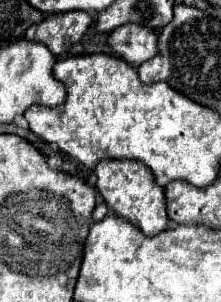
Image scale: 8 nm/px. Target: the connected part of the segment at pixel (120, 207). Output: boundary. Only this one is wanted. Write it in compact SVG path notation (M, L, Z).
M103 160L95 166L97 190L105 198L107 206L113 208L119 216L127 218L133 226L141 228L147 236L157 236L167 228L167 210L165 210L165 190L157 186L153 172L137 160Z

